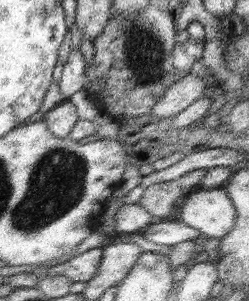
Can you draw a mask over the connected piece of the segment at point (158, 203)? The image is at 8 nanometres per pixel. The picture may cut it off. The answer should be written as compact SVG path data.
M177 180L152 184L145 187L139 204L160 220L167 220L176 200L183 195Z

